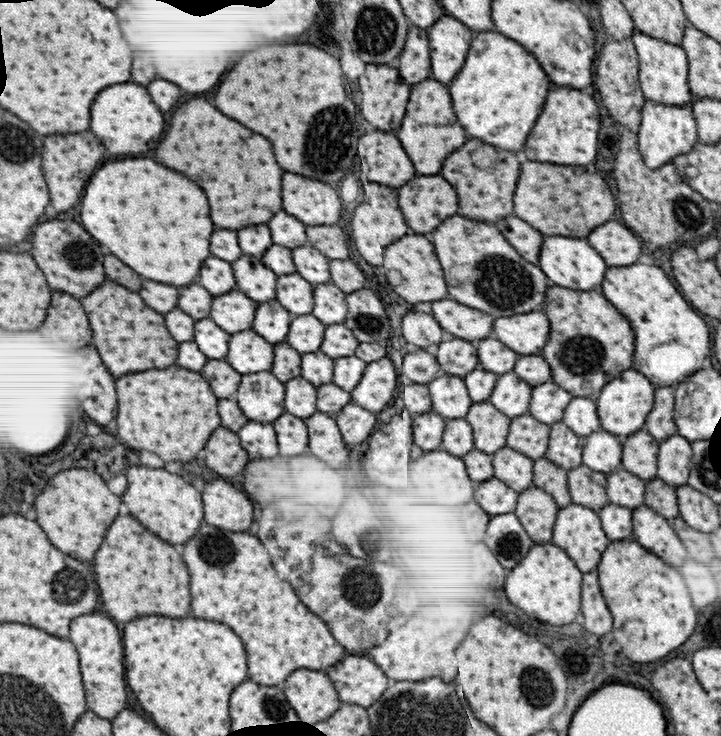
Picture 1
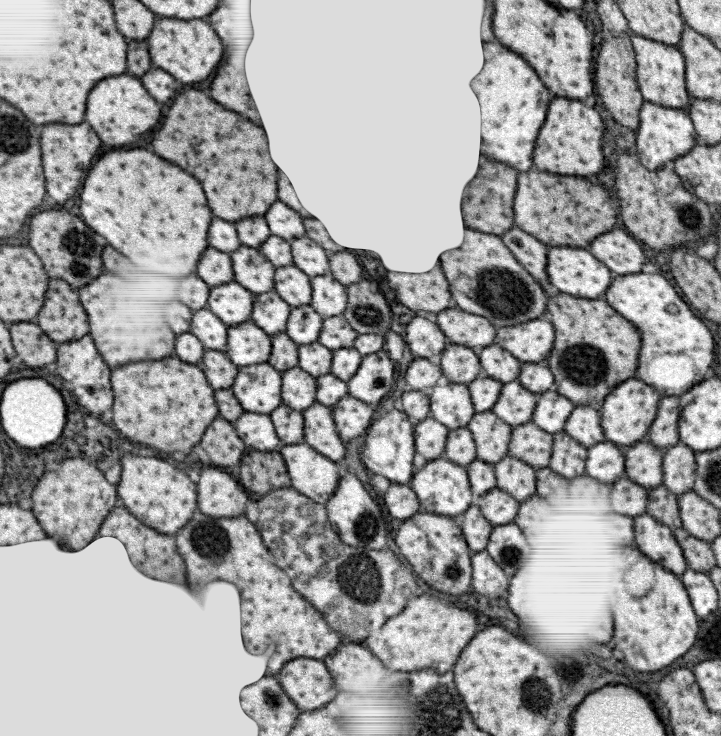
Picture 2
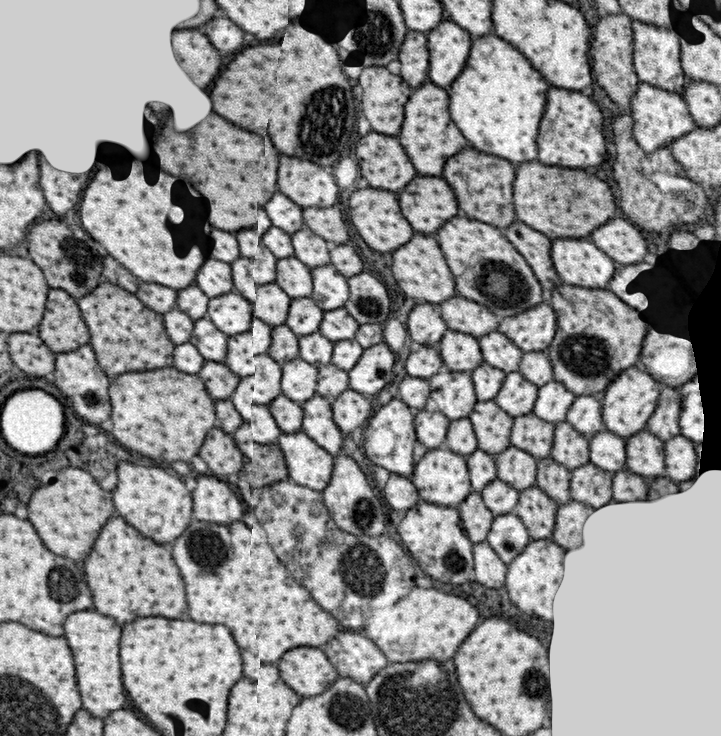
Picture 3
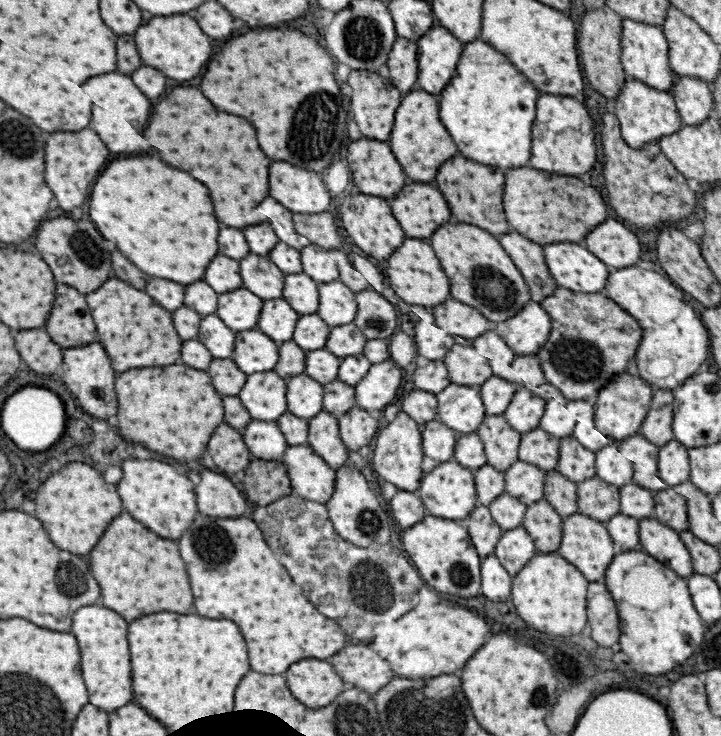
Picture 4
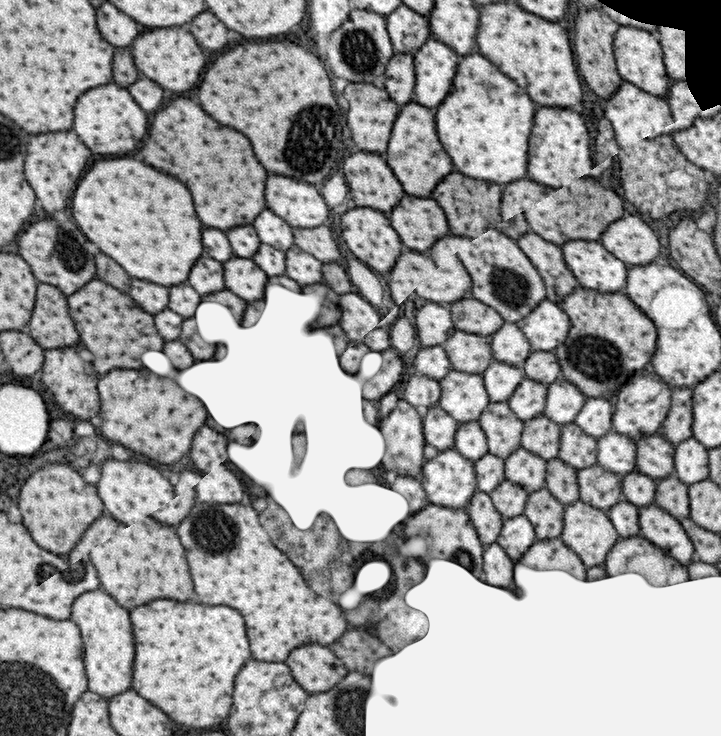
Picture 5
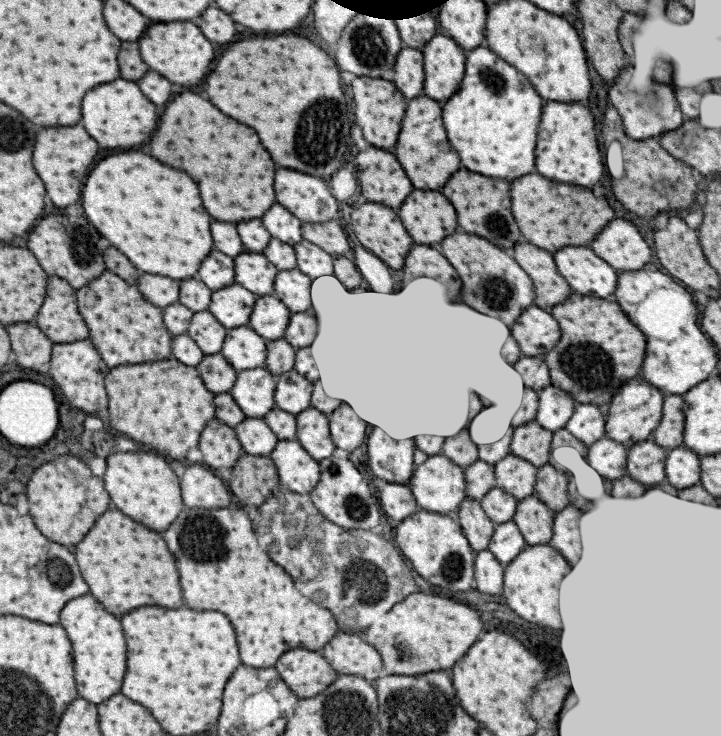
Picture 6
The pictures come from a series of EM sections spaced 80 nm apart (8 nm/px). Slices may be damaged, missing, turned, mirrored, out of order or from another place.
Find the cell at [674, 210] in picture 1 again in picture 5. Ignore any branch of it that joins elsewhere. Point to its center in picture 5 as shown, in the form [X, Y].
[657, 178]

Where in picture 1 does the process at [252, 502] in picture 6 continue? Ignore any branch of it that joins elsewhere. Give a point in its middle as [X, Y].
[266, 481]

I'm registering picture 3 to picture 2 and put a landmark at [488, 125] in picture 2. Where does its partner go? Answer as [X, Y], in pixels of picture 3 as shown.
[488, 115]

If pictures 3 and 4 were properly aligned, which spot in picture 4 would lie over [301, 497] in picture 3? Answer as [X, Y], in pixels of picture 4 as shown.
[309, 512]

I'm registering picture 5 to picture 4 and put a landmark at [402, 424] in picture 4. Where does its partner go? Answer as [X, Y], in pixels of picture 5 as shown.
[404, 412]

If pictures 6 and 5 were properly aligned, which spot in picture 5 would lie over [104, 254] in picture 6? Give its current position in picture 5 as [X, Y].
[94, 261]

